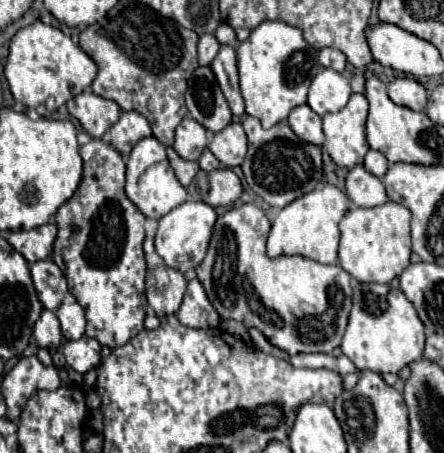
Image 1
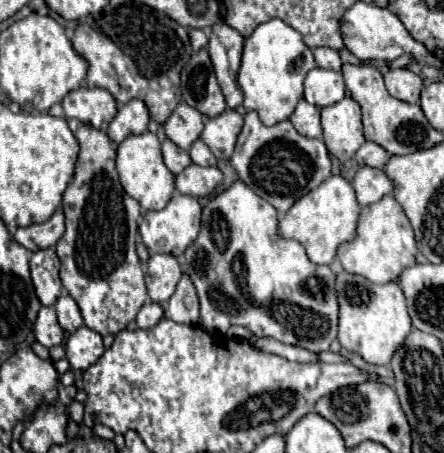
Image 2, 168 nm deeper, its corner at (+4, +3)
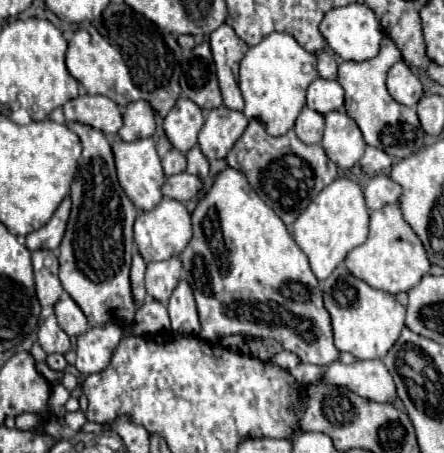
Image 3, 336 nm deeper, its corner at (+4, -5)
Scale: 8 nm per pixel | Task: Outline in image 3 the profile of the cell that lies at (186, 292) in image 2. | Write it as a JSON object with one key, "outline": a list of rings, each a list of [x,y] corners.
{"outline":[[[180,280],[178,288],[172,292],[170,304],[168,304],[168,314],[170,314],[170,320],[172,320],[174,332],[190,334],[190,336],[198,334],[198,328],[200,328],[198,312],[196,312],[192,290],[186,284],[186,280]]]}

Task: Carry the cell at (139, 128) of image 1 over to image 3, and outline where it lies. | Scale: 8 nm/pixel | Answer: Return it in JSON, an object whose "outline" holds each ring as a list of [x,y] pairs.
{"outline":[[[138,100],[126,106],[124,110],[124,126],[118,130],[118,140],[132,142],[138,138],[148,138],[156,130],[154,122],[154,110],[146,100]]]}

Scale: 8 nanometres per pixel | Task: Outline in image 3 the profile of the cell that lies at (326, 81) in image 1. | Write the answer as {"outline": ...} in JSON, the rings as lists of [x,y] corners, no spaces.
{"outline":[[[316,78],[306,90],[306,104],[308,108],[320,114],[342,110],[344,108],[344,88],[336,80]]]}

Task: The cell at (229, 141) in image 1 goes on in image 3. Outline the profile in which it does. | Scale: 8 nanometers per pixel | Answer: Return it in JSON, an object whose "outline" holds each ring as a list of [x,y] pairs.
{"outline":[[[226,106],[208,112],[198,136],[198,146],[206,158],[226,158],[236,140],[242,136],[248,120],[242,112],[230,112]]]}

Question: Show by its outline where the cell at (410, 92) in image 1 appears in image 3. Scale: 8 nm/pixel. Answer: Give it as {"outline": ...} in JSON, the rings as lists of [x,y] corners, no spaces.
{"outline":[[[404,60],[396,62],[396,64],[388,70],[388,82],[386,82],[386,86],[388,86],[390,96],[392,96],[396,102],[404,104],[404,106],[416,106],[418,100],[420,100],[422,94],[424,94],[418,76],[412,74],[410,66],[408,66]]]}

